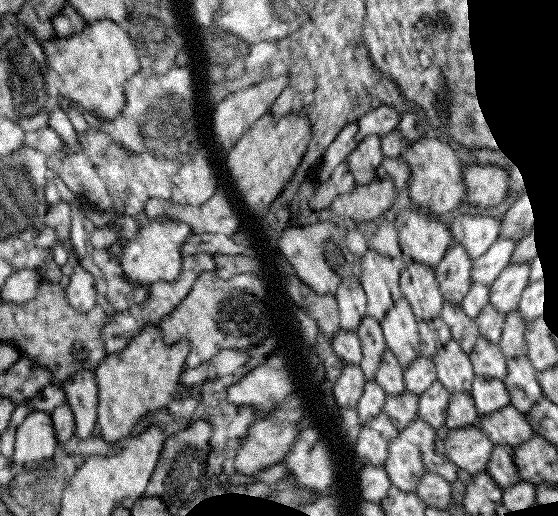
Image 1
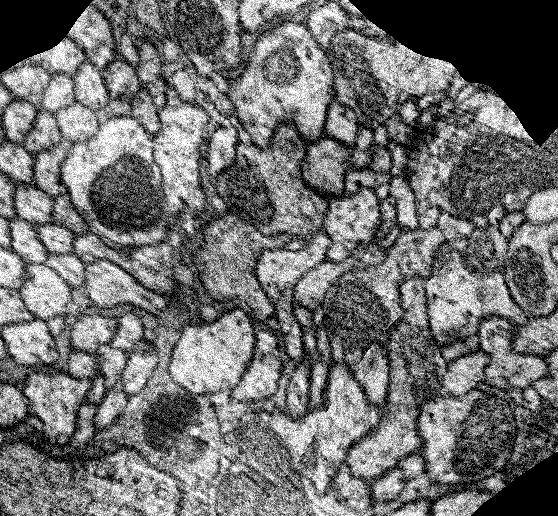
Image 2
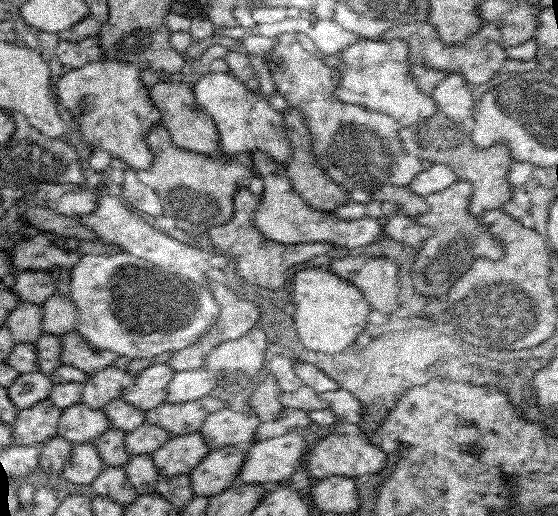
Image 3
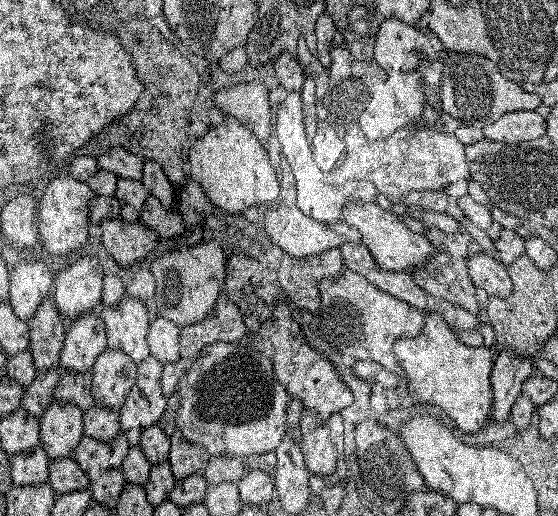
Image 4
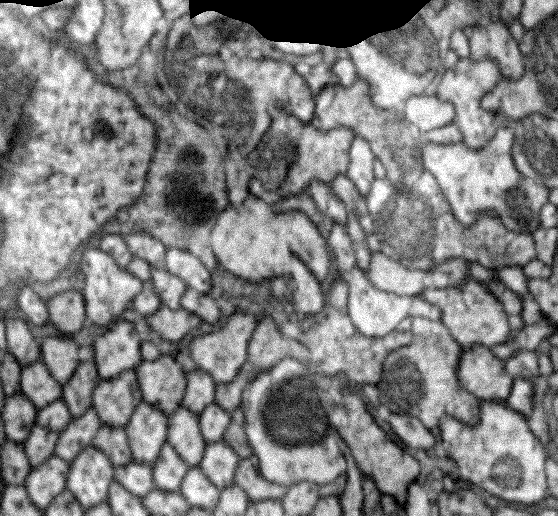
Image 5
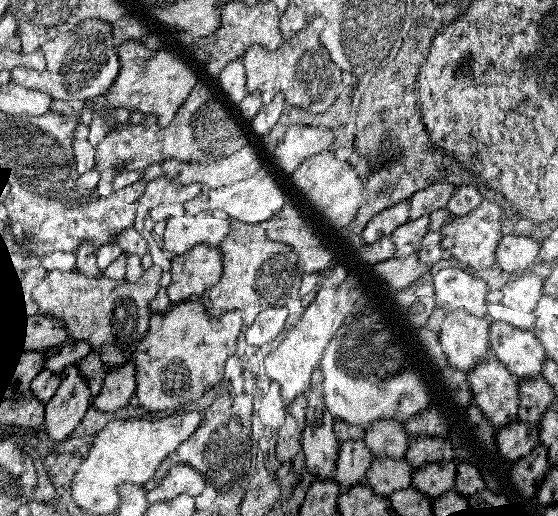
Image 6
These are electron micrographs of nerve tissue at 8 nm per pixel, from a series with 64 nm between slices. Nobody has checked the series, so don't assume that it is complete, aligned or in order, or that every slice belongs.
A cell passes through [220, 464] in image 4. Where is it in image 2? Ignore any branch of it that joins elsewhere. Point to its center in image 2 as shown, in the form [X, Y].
[75, 123]

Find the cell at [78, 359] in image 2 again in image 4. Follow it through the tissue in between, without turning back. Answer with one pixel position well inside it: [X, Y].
[101, 206]

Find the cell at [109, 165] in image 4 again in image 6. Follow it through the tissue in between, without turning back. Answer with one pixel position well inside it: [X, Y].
[424, 202]

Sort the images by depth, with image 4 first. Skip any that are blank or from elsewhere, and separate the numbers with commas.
4, 1, 3, 6, 5, 2

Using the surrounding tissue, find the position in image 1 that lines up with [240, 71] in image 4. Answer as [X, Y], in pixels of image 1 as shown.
[254, 65]

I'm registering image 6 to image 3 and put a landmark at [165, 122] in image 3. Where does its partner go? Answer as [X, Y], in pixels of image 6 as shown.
[200, 286]

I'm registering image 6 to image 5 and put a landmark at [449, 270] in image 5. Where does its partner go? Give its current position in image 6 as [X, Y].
[173, 173]

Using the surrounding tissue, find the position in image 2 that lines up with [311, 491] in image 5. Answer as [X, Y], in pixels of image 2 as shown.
[92, 124]

